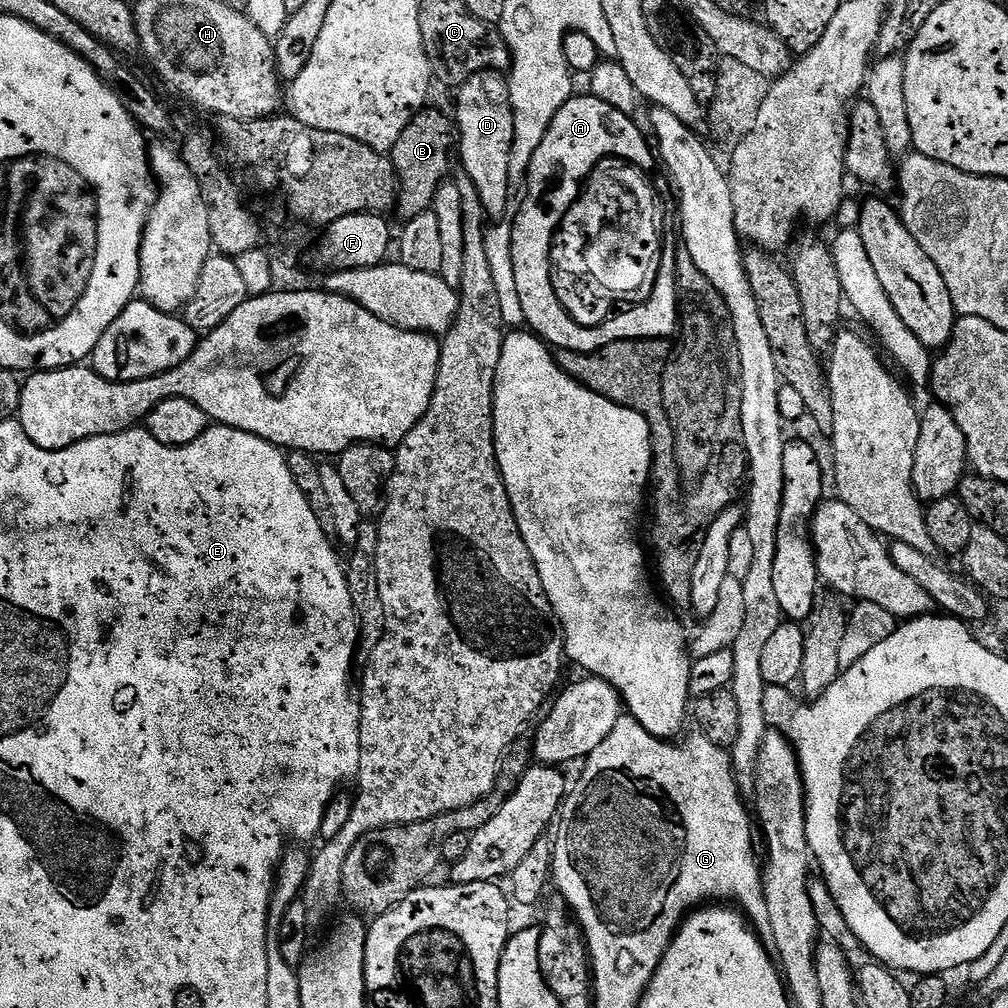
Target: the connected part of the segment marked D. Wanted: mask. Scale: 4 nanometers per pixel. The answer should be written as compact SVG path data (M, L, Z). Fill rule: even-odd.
M486 71L474 74L459 85L454 124L458 129L458 148L462 171L472 179L482 198L485 217L500 218L508 208L508 195L512 192L512 164L514 165L514 114L510 102L508 81L501 73Z

